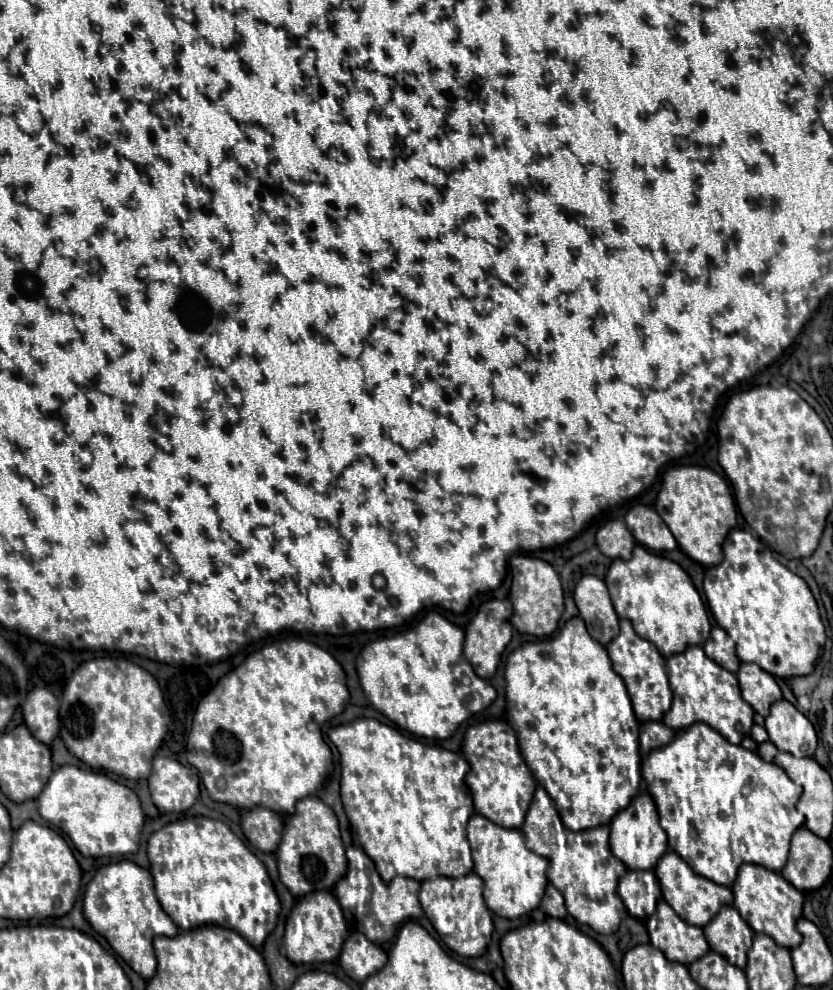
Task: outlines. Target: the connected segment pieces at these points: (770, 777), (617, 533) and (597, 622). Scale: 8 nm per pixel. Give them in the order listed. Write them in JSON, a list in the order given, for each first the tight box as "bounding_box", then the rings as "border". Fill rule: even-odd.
[{"bounding_box":[641,723,805,887],"border":[[[697,723],[679,731],[669,745],[649,753],[641,767],[641,775],[657,807],[659,825],[667,833],[669,849],[673,849],[697,875],[717,881],[717,885],[731,887],[743,863],[755,863],[777,873],[785,867],[789,841],[805,823],[805,817],[795,809],[801,787],[797,787],[781,767],[761,761],[757,753],[733,745],[713,727]]]},{"bounding_box":[597,519,635,561],"border":[[[611,519],[597,531],[597,547],[611,559],[627,561],[635,547],[635,539],[623,521]]]},{"bounding_box":[575,575,619,645],"border":[[[585,575],[575,587],[575,603],[579,609],[581,619],[587,625],[589,635],[601,643],[607,645],[613,637],[619,633],[619,615],[613,609],[607,585],[603,579]]]}]

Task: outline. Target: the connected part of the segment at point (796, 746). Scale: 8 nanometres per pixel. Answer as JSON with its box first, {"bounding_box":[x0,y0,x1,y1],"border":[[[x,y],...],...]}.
{"bounding_box":[765,699,817,757],"border":[[[781,699],[773,705],[765,719],[769,741],[793,757],[813,757],[817,747],[817,733],[803,713],[799,713],[789,701]]]}

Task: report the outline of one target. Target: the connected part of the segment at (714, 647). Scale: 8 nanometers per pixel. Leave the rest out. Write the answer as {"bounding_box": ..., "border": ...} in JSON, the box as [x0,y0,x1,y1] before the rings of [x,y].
{"bounding_box":[703,627,741,673],"border":[[[721,627],[711,629],[711,635],[709,635],[707,643],[703,645],[703,649],[709,659],[717,661],[717,665],[721,665],[723,669],[729,669],[731,673],[737,673],[741,661],[735,655],[735,643]]]}

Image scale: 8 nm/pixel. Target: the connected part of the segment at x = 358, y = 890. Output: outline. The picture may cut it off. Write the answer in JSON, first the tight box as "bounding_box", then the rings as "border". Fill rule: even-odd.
{"bounding_box":[335,845,423,945],"border":[[[357,845],[347,849],[347,859],[349,859],[349,871],[337,883],[335,897],[343,909],[343,915],[345,915],[349,929],[365,933],[365,937],[369,937],[369,941],[373,941],[375,945],[383,945],[395,937],[397,929],[405,921],[419,919],[423,915],[423,909],[419,905],[419,899],[417,899],[419,883],[415,879],[395,877],[389,885],[385,885],[385,881],[375,871],[373,861]]]}

